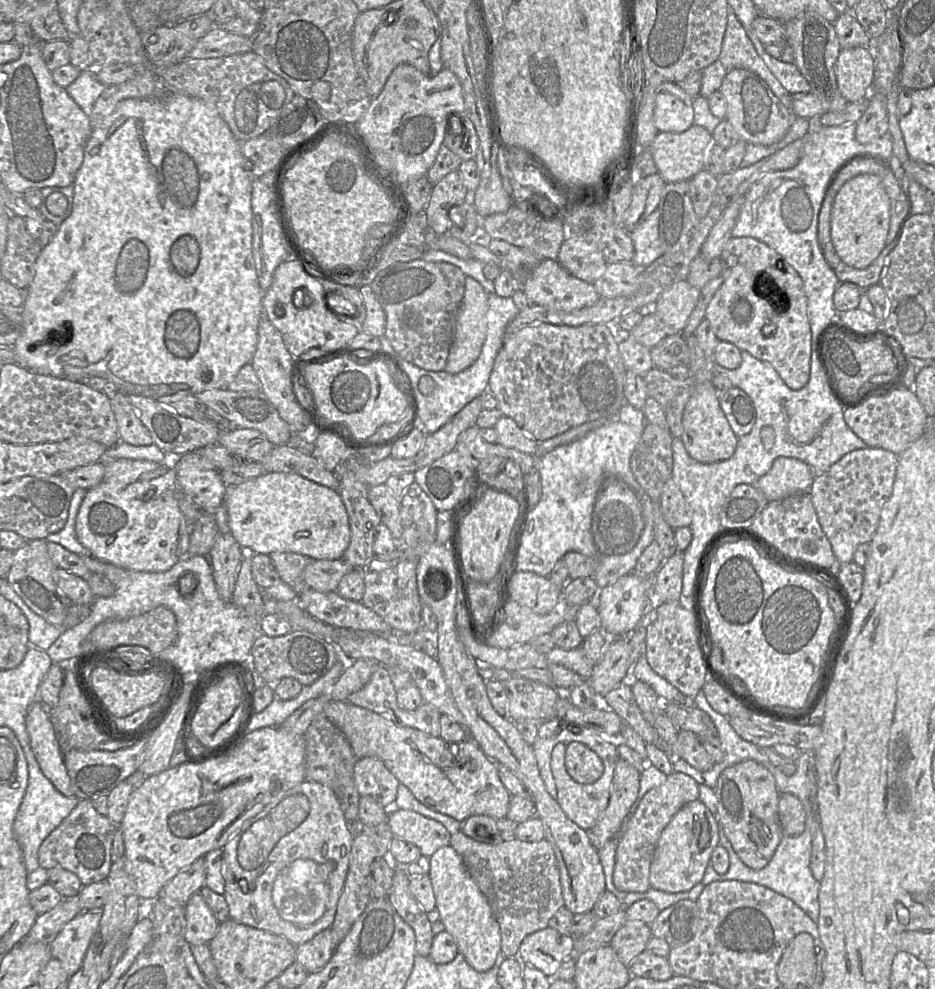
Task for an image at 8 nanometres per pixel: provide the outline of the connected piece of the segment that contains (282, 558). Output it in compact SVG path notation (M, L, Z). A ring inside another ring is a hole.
M274 552L270 558L281 580L290 585L297 595L310 589L303 579L303 571L312 558L293 552Z

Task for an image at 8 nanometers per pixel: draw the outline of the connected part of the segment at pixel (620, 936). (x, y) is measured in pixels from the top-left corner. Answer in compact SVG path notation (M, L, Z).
M626 921L615 933L609 945L618 959L628 967L638 955L646 950L651 937L650 925L641 921Z

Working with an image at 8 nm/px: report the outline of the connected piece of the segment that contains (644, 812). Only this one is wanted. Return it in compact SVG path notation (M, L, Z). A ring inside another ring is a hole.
M681 772L669 774L666 781L645 793L632 817L623 823L619 833L612 876L613 885L621 892L643 893L650 888L649 873L657 841L665 826L685 804L699 798L698 783Z

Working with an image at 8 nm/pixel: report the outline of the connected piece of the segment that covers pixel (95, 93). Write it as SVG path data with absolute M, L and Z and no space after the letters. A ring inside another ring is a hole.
M95 68L81 71L80 76L65 88L69 96L88 117L91 116L95 101L107 88L98 81L96 73Z

